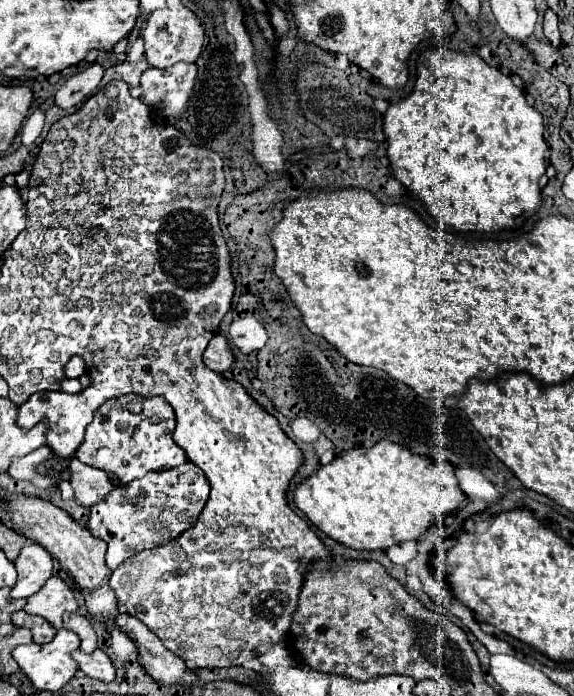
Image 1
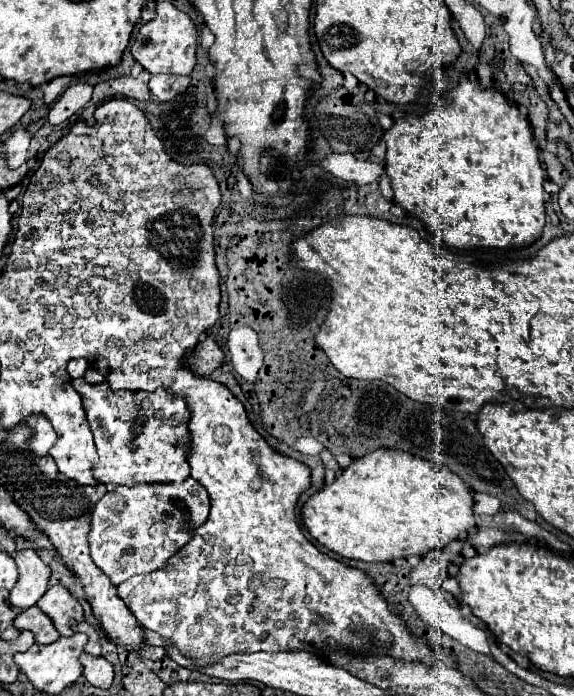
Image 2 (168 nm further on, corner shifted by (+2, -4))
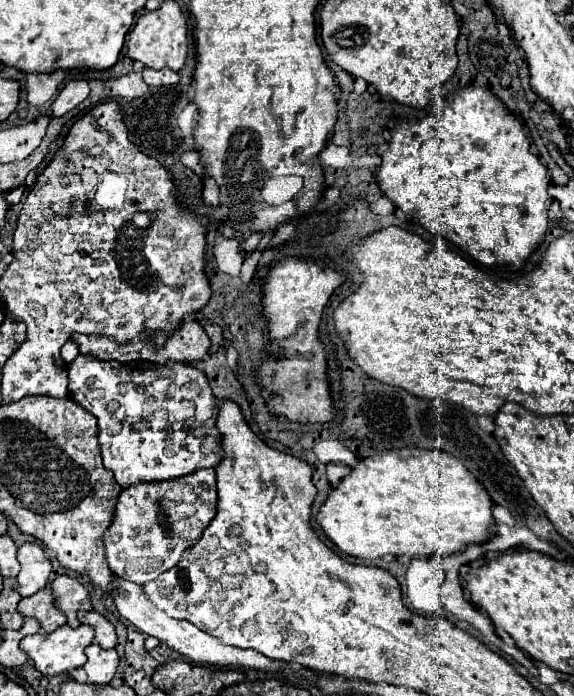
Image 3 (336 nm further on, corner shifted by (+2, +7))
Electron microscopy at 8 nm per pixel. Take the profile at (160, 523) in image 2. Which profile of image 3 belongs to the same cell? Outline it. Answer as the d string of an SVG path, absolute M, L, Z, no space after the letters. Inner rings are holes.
M199 469L159 483L135 483L123 489L115 503L113 521L101 537L109 569L117 577L137 585L155 579L159 573L177 565L181 553L201 537L203 529L215 517L215 505L217 493L213 469ZM175 521L183 521L183 525L175 527Z

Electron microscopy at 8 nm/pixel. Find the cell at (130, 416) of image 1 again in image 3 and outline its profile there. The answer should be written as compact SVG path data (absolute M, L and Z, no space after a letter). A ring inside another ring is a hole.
M79 355L69 365L69 397L97 419L99 453L103 465L113 473L121 487L141 481L165 481L183 477L203 467L215 467L223 457L221 435L215 429L219 401L213 397L205 373L187 363L119 363Z

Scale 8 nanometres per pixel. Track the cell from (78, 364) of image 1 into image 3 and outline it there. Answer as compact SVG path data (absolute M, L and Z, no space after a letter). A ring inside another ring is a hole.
M73 339L67 341L67 343L63 345L63 349L61 349L61 357L63 357L67 363L75 361L75 359L79 357L79 345L77 345Z

